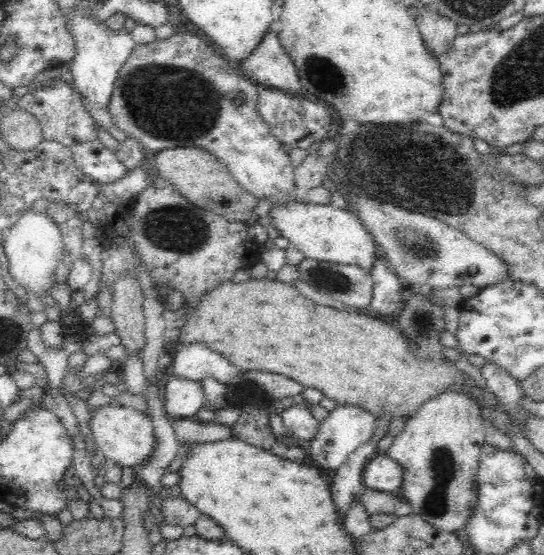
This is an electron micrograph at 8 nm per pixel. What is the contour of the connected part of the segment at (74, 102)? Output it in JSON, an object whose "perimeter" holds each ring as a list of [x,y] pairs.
{"perimeter":[[[58,77],[49,79],[53,82],[51,86],[45,86],[42,89],[35,90],[33,93],[25,94],[18,99],[18,107],[33,114],[37,118],[38,123],[42,126],[42,135],[45,141],[59,141],[59,143],[72,148],[77,143],[87,143],[88,141],[95,141],[98,138],[96,131],[97,123],[85,111],[83,107],[83,97],[73,91],[73,86],[65,83]]]}

